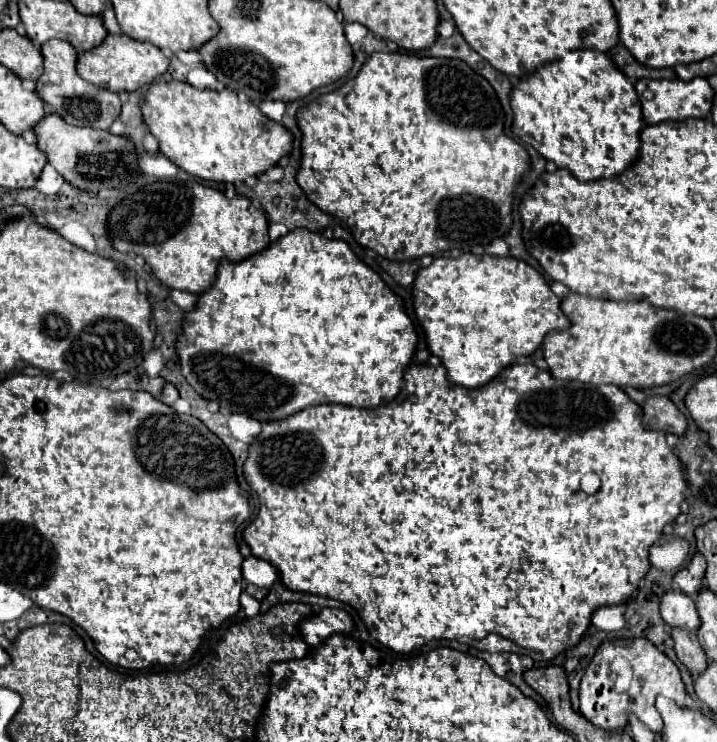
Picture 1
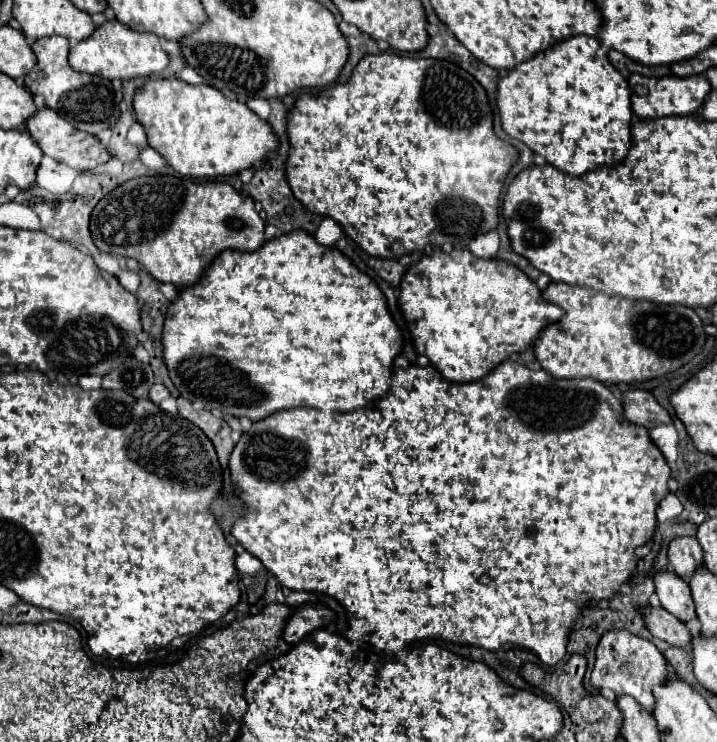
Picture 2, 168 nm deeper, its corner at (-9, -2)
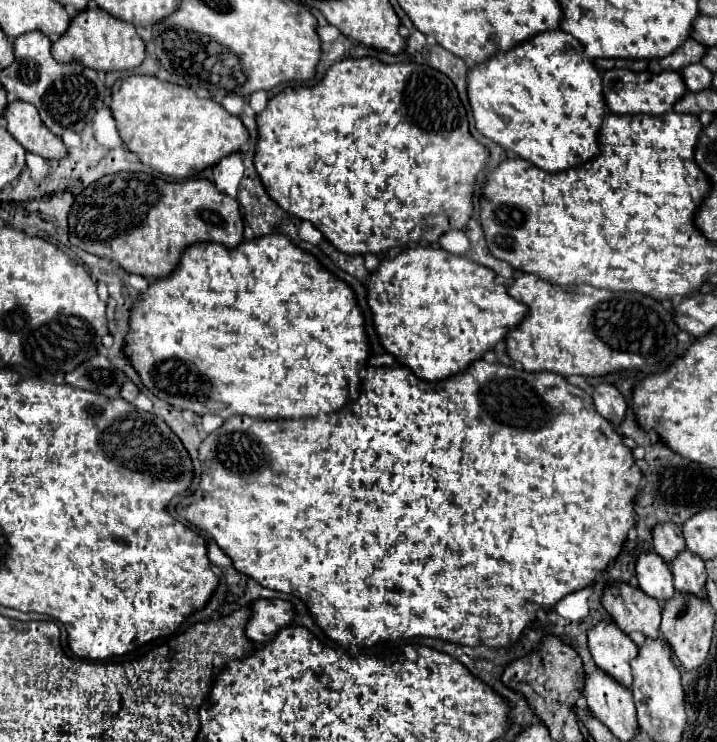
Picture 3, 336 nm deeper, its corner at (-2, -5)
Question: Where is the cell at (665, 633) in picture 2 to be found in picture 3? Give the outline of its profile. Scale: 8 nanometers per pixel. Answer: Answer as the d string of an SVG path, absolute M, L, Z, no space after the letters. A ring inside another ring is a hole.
M608 582L602 592L602 606L622 632L630 634L638 630L644 636L660 638L662 608L656 598L646 596L638 586L628 582Z

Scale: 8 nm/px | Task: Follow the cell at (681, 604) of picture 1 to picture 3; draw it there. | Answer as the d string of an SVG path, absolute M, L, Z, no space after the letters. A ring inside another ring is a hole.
M642 552L636 558L636 578L638 586L658 602L664 602L674 594L672 572L668 564L656 552Z

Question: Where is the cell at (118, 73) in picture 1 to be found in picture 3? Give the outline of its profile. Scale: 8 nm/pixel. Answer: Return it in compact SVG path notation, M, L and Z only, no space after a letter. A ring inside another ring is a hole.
M84 8L70 20L68 30L52 44L52 56L60 62L80 62L96 72L132 70L142 64L146 50L142 38L130 22L118 20L102 8Z

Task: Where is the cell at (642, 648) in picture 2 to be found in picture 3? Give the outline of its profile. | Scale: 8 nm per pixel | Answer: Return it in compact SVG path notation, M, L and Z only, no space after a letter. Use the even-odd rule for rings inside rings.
M598 622L588 630L588 648L598 668L608 672L616 682L630 688L630 660L636 658L638 646L612 622Z

